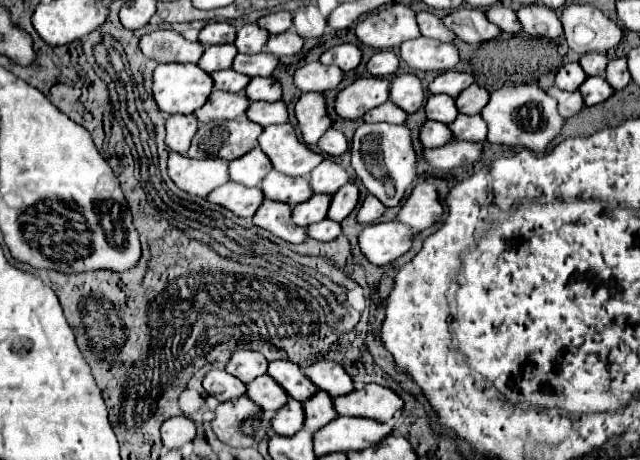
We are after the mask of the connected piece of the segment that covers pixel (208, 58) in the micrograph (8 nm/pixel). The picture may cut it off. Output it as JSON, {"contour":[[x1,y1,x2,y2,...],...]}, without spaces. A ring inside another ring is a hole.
{"contour":[[209,45,205,47,205,53,197,61,197,65,207,73,213,73,217,69,229,69,235,55,237,51,233,45]]}

